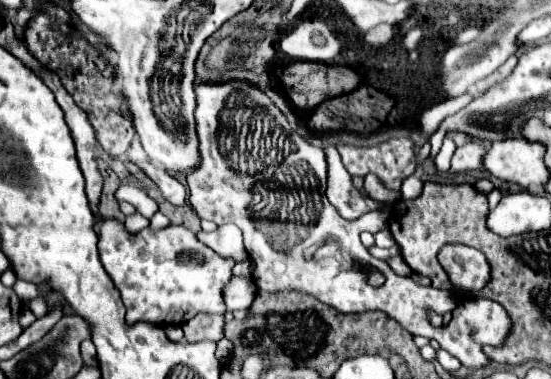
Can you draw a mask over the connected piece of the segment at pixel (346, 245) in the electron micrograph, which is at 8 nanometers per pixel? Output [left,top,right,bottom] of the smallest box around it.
[187,81,457,343]

